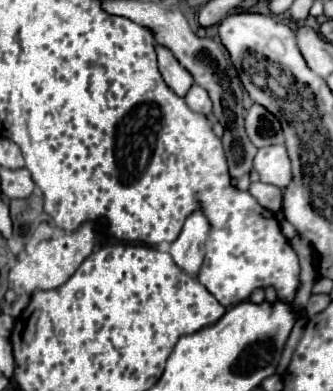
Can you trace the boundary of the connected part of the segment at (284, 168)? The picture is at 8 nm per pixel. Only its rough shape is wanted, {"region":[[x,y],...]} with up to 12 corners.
{"region":[[284,145],[260,147],[252,169],[284,189],[292,179]]}

